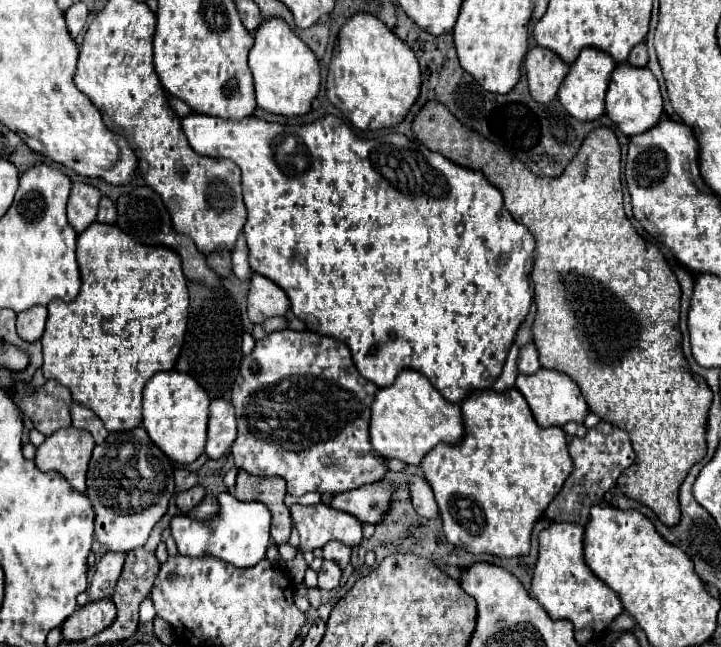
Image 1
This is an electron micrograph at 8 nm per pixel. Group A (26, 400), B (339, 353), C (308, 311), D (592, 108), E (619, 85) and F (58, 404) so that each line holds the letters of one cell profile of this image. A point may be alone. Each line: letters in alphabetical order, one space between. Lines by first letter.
A F
B
C
D
E

